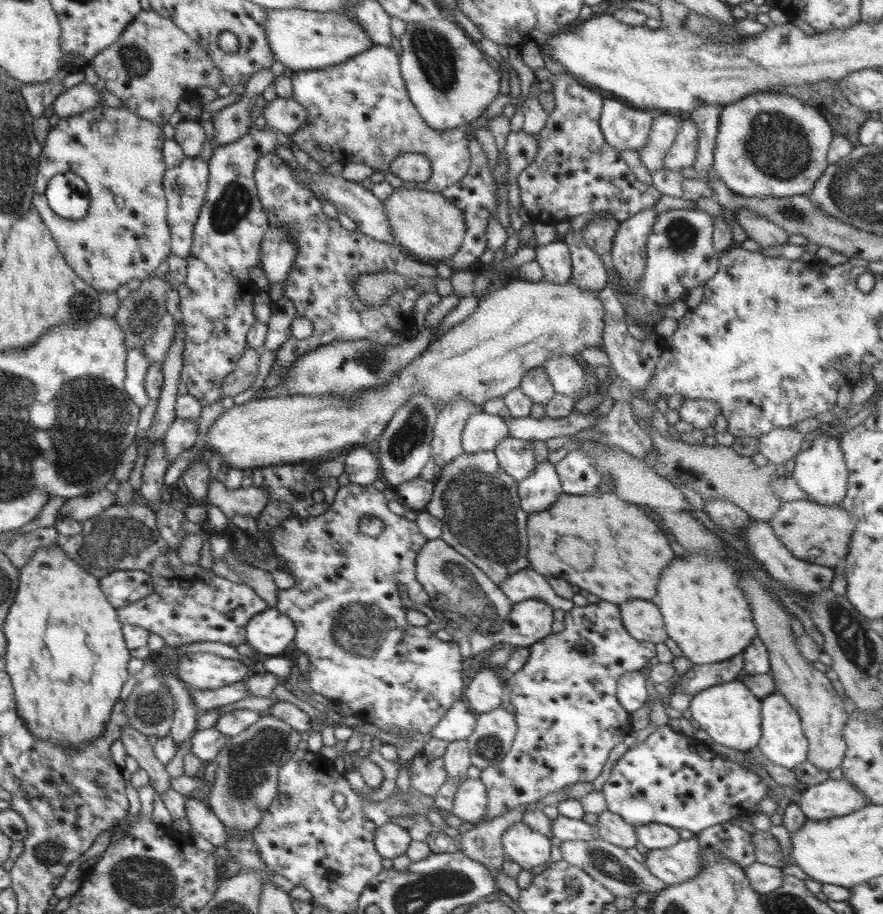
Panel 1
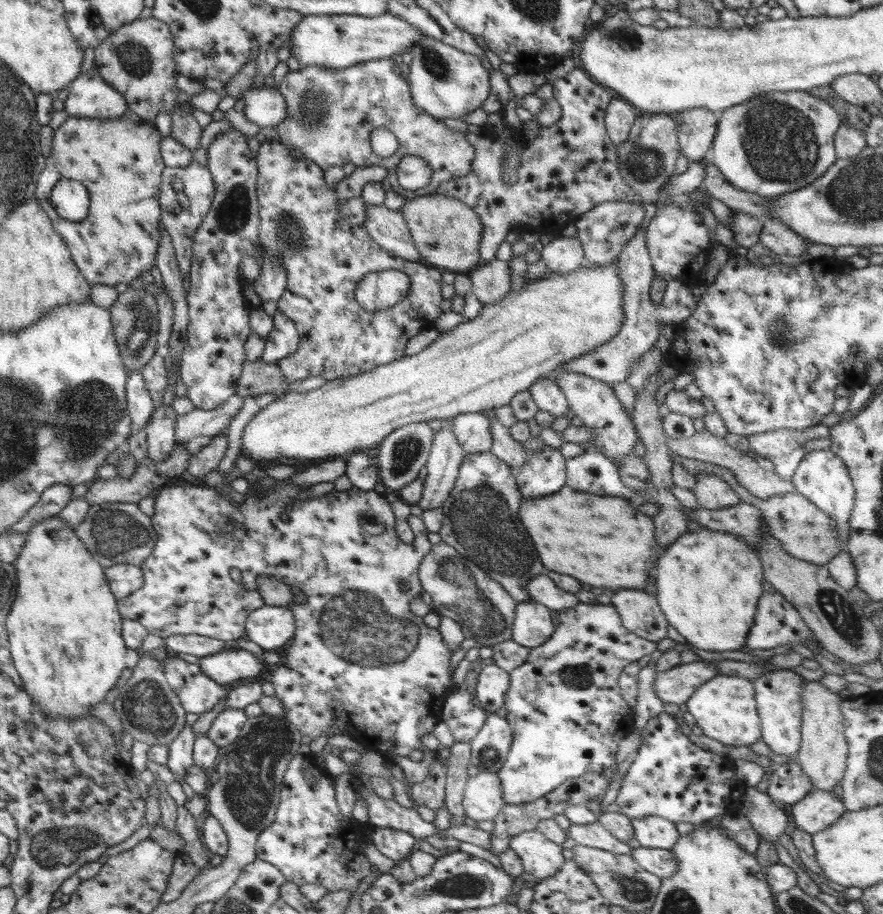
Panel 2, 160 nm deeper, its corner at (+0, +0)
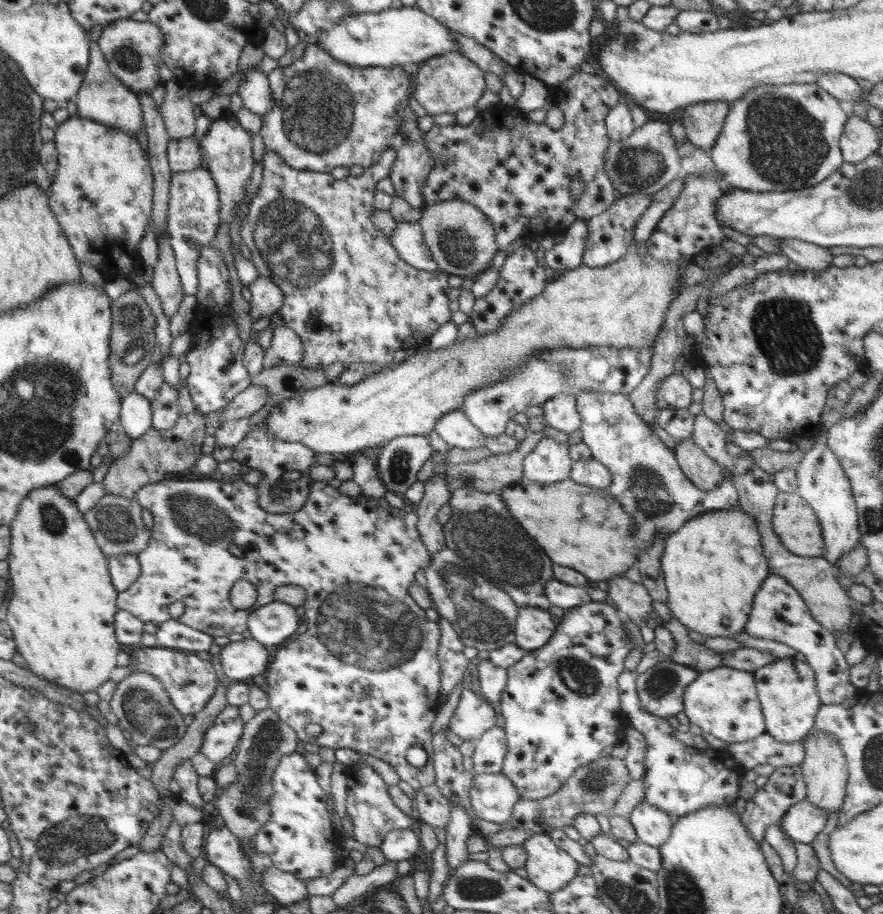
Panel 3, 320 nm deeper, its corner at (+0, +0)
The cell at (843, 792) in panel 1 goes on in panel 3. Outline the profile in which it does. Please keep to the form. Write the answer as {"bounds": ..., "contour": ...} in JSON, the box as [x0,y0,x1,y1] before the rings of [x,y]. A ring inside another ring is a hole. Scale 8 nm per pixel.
{"bounds":[780,799,828,845],"contour":[[[804,799],[793,804],[781,818],[780,823],[782,830],[793,842],[809,845],[826,826],[828,815],[825,810]]]}

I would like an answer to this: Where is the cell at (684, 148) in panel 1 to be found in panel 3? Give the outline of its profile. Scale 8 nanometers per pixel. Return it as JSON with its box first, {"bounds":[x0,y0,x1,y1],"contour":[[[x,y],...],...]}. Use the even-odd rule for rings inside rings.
{"bounds":[681,101,729,155],"contour":[[[722,101],[686,105],[681,119],[686,138],[704,153],[711,155],[713,144],[722,130],[728,111],[729,105]]]}

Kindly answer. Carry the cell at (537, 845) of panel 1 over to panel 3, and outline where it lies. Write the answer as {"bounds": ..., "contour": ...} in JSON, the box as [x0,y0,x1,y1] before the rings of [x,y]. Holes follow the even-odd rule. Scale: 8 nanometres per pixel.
{"bounds":[523,833,578,893],"contour":[[[535,833],[523,842],[527,852],[525,869],[528,880],[550,893],[564,888],[578,872],[576,857],[554,844],[546,833]]]}

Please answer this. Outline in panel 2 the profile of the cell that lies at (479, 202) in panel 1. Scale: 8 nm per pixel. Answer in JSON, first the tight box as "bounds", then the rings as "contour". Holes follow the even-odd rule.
{"bounds":[436,67,644,264],"contour":[[[578,67],[551,85],[554,98],[561,106],[560,120],[552,126],[542,127],[527,143],[520,132],[512,130],[510,133],[510,144],[518,146],[522,155],[516,184],[507,186],[502,180],[505,138],[485,124],[485,135],[465,132],[475,150],[469,174],[444,182],[436,190],[437,194],[457,199],[477,214],[482,224],[481,264],[496,258],[496,251],[512,227],[521,228],[531,222],[534,230],[559,235],[565,227],[574,225],[581,214],[601,203],[644,204],[642,197],[620,177],[618,146],[612,142],[605,127],[606,109],[616,94],[605,90]]]}

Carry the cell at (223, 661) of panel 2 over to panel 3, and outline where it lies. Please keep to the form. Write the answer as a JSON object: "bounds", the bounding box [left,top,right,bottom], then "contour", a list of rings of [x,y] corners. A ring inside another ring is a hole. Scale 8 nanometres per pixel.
{"bounds":[218,638,271,682],"contour":[[[254,638],[230,642],[218,648],[218,657],[224,674],[230,682],[240,682],[267,673],[271,651]]]}

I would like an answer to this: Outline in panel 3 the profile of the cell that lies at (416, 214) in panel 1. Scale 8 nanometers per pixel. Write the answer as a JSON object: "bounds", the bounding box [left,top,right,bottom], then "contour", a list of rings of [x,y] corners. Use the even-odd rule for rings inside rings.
{"bounds":[417,199,497,280],"contour":[[[459,199],[425,205],[417,223],[422,230],[424,244],[430,249],[441,272],[474,280],[491,266],[497,253],[496,238],[488,218],[476,206]]]}

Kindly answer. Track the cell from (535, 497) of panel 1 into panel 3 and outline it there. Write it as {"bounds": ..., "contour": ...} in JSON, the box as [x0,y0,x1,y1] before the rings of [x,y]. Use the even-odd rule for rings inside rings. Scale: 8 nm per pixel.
{"bounds":[523,437,573,484],"contour":[[[546,437],[540,440],[534,450],[531,450],[530,454],[527,454],[523,458],[523,476],[536,484],[554,484],[570,479],[572,463],[573,460],[570,459],[570,455],[568,455],[567,442],[560,443]]]}

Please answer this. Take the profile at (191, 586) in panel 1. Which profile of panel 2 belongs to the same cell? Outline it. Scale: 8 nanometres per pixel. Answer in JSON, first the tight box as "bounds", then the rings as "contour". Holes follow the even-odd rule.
{"bounds":[118,475,457,785],"contour":[[[260,475],[260,476],[251,476],[249,478],[251,480],[251,484],[253,486],[259,486],[259,488],[263,488],[263,495],[257,495],[256,493],[253,493],[253,488],[250,487],[246,493],[243,494],[244,500],[242,500],[241,504],[235,503],[232,497],[229,495],[226,495],[225,497],[220,497],[218,491],[212,487],[208,486],[199,486],[199,485],[186,485],[186,486],[176,486],[176,485],[163,485],[162,487],[159,487],[157,491],[155,492],[154,496],[154,506],[155,511],[154,515],[151,516],[151,521],[153,522],[153,527],[155,530],[155,533],[157,534],[157,541],[155,542],[153,551],[151,552],[151,555],[146,558],[144,562],[139,566],[143,570],[143,579],[144,584],[142,585],[142,588],[139,588],[138,590],[135,590],[130,596],[126,596],[126,598],[118,599],[118,610],[120,611],[120,614],[123,616],[124,619],[130,619],[140,622],[140,624],[143,624],[146,627],[146,630],[149,634],[152,634],[154,636],[160,637],[162,639],[168,638],[168,636],[178,636],[178,634],[182,634],[184,636],[188,636],[190,634],[192,635],[198,635],[198,636],[206,636],[208,638],[212,639],[218,639],[222,642],[227,642],[230,640],[239,640],[242,639],[242,637],[245,636],[245,622],[248,618],[248,615],[253,610],[256,610],[257,608],[260,608],[261,606],[265,605],[265,602],[263,601],[263,598],[261,597],[261,594],[258,590],[257,580],[259,576],[273,576],[274,578],[277,578],[280,580],[280,582],[286,583],[289,586],[294,586],[294,588],[298,588],[298,590],[301,590],[306,595],[306,600],[303,603],[295,603],[296,597],[294,597],[293,602],[288,604],[286,607],[288,607],[294,614],[295,618],[295,634],[296,638],[293,638],[296,640],[294,644],[298,644],[298,646],[284,646],[286,648],[286,656],[287,659],[281,659],[281,661],[273,668],[270,668],[267,670],[267,674],[265,675],[265,678],[272,682],[274,685],[274,690],[276,691],[275,698],[282,703],[282,707],[284,707],[284,713],[286,713],[286,720],[290,722],[292,725],[296,726],[297,729],[300,731],[300,734],[303,734],[303,736],[308,736],[310,740],[317,740],[317,738],[320,738],[325,732],[328,730],[328,726],[330,725],[337,725],[338,730],[340,730],[341,733],[345,733],[346,735],[349,735],[352,739],[356,740],[360,745],[363,745],[365,748],[371,748],[375,751],[379,752],[385,760],[388,760],[389,762],[396,764],[396,766],[400,766],[402,771],[404,771],[405,775],[405,783],[407,785],[412,785],[414,783],[422,783],[424,779],[426,779],[426,775],[428,775],[428,767],[430,766],[430,763],[437,758],[437,751],[433,751],[428,749],[422,741],[420,741],[420,738],[424,736],[424,734],[432,733],[434,730],[434,727],[439,724],[443,719],[443,703],[444,700],[449,696],[450,692],[453,692],[457,689],[457,686],[454,684],[454,672],[450,672],[450,659],[453,655],[454,651],[448,649],[448,646],[446,643],[444,643],[444,640],[442,639],[442,636],[439,635],[439,630],[435,628],[428,627],[424,621],[423,618],[417,617],[411,610],[410,610],[410,601],[415,597],[421,594],[421,591],[423,588],[421,587],[421,580],[419,579],[418,569],[420,566],[420,563],[422,562],[422,559],[430,552],[431,549],[431,543],[428,541],[428,537],[426,536],[428,534],[427,528],[425,527],[424,521],[422,520],[422,517],[420,515],[409,515],[407,518],[407,522],[414,533],[414,541],[410,544],[404,543],[401,539],[398,538],[397,533],[395,531],[395,517],[394,513],[392,513],[392,509],[390,509],[390,503],[386,500],[384,500],[384,497],[377,493],[374,490],[360,490],[359,488],[356,488],[355,486],[351,487],[349,491],[337,491],[336,489],[333,489],[331,492],[329,492],[327,495],[323,495],[320,498],[313,497],[311,499],[298,501],[297,503],[291,503],[291,500],[295,498],[295,496],[298,496],[301,494],[301,492],[307,490],[306,487],[299,487],[296,485],[293,485],[292,483],[287,483],[286,481],[279,481],[275,478],[270,477],[269,475]],[[230,568],[238,568],[240,570],[242,575],[243,584],[237,584],[233,578],[230,577],[229,570]],[[402,584],[407,584],[409,586],[408,590],[404,591],[400,589],[400,586]],[[301,614],[308,614],[308,616],[302,616]],[[413,750],[420,750],[422,752],[422,758],[420,761],[414,761],[410,759],[410,753]]]}

